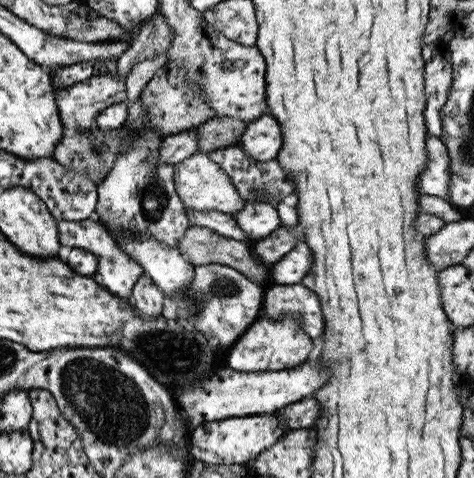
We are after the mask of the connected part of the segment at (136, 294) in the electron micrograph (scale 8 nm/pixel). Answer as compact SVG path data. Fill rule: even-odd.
M143 274L133 287L132 301L136 312L148 320L164 310L164 296L152 279Z

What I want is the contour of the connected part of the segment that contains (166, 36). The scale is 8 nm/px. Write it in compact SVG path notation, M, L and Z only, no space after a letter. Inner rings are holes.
M161 10L144 22L129 49L119 56L117 74L127 76L136 64L164 52L171 41L171 30Z

